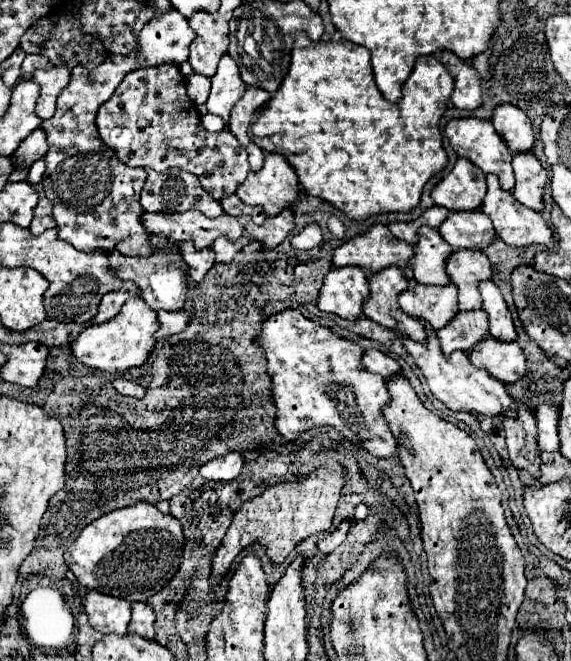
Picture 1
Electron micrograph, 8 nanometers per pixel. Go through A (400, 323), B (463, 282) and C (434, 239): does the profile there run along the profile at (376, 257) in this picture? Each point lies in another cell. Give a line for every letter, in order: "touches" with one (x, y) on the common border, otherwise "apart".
A: touches (392, 267)
B: apart
C: touches (411, 261)

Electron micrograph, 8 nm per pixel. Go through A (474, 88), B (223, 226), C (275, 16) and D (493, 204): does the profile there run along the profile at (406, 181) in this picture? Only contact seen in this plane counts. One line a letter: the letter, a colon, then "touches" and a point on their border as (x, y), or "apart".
A: touches (452, 78)
B: apart
C: touches (291, 55)
D: apart

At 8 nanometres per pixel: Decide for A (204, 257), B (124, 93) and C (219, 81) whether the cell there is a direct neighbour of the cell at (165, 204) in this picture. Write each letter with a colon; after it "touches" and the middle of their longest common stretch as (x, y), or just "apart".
A: apart
B: touches (192, 174)
C: apart

